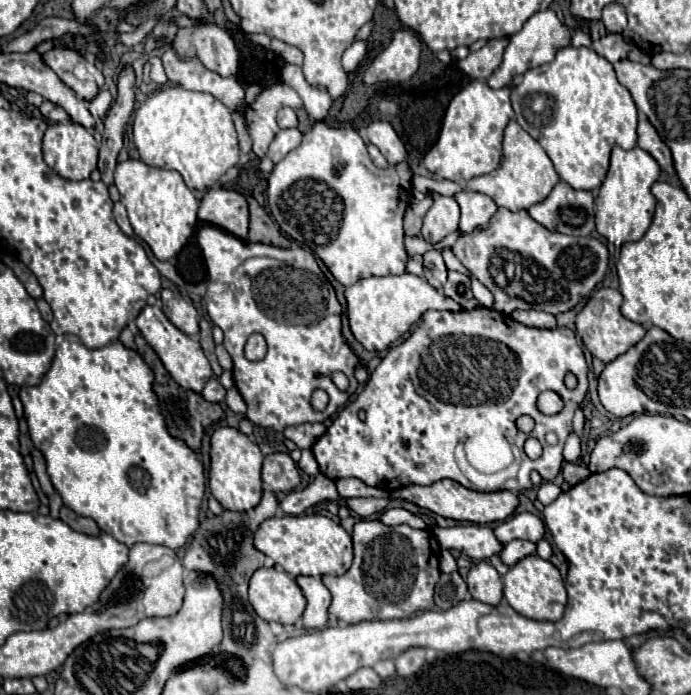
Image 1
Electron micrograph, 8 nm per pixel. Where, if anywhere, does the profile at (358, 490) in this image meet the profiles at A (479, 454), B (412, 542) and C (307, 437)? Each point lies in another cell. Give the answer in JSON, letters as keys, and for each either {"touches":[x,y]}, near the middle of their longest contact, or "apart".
{"A":{"touches":[364,483]},"B":"apart","C":"apart"}

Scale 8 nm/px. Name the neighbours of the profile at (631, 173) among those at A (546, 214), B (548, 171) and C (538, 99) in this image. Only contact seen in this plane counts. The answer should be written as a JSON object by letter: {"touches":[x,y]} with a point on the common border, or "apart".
{"A":{"touches":[594,214]},"B":"apart","C":{"touches":[609,165]}}

